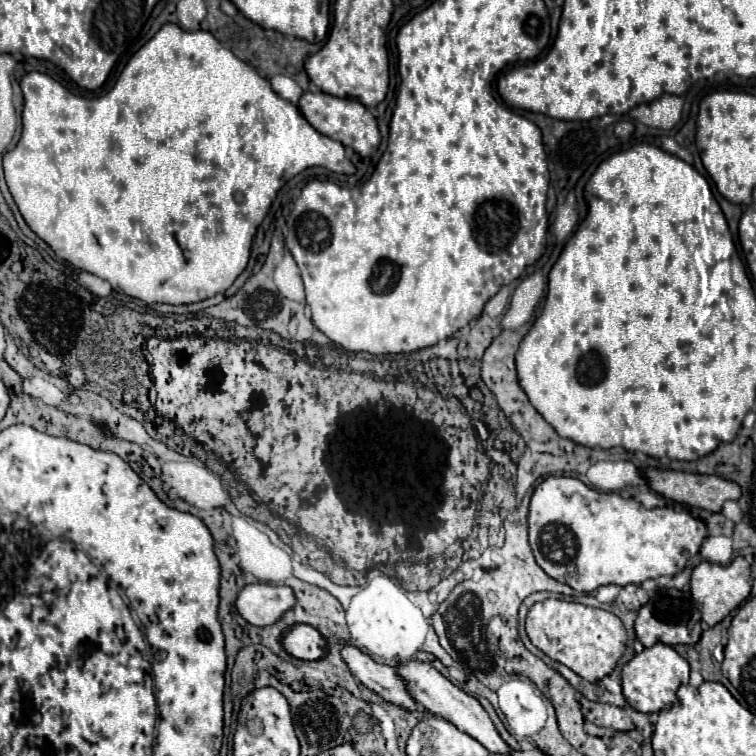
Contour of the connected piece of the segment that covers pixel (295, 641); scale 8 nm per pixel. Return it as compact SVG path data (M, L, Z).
M296 624L282 640L288 654L300 660L322 660L326 656L326 638L308 624Z

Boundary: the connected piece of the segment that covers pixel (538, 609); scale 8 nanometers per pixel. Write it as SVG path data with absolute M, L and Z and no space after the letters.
M566 600L536 602L526 616L526 632L530 642L546 656L592 684L608 676L626 650L626 630L616 614Z

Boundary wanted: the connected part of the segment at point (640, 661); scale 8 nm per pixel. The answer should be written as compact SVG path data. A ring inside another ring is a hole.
M658 642L652 648L646 648L644 652L636 654L628 664L624 664L622 692L634 710L646 712L646 714L660 712L678 702L676 690L680 684L688 684L688 674L690 674L688 660L682 658L672 646Z

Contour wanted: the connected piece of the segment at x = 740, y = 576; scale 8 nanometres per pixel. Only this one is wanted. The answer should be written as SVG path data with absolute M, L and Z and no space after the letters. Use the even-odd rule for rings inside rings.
M736 556L734 562L730 562L728 566L720 566L720 564L712 564L712 562L700 562L692 570L690 592L692 592L692 598L696 602L696 608L702 614L702 620L708 626L722 622L734 608L738 608L750 596L750 588L752 588L750 580L752 580L750 564L746 562L744 556Z

